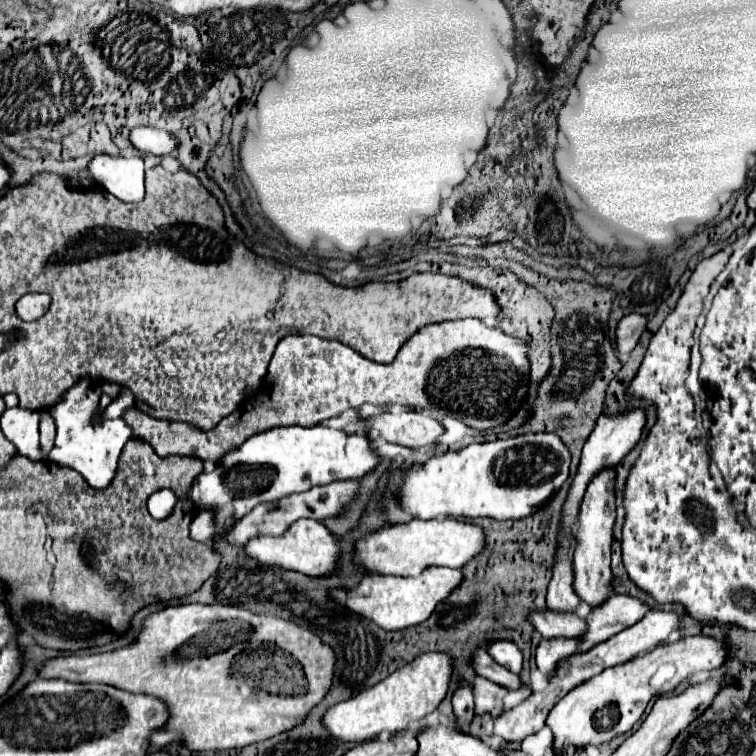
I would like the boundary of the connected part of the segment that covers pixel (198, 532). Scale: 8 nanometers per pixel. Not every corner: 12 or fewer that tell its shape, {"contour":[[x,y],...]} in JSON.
{"contour":[[199,511],[191,523],[195,541],[211,541],[215,513]]}

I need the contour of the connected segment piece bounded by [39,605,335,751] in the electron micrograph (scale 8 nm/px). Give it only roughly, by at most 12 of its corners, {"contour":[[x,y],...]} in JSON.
{"contour":[[175,605],[39,677],[165,699],[189,751],[299,725],[335,655],[291,621]]}

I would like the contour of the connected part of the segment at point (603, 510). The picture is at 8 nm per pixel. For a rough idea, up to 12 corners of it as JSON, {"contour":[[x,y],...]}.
{"contour":[[615,471],[589,483],[577,523],[575,593],[611,595]]}

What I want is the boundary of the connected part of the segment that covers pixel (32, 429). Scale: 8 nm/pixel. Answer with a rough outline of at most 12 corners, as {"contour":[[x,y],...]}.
{"contour":[[5,409],[3,435],[29,459],[39,449],[39,413]]}

